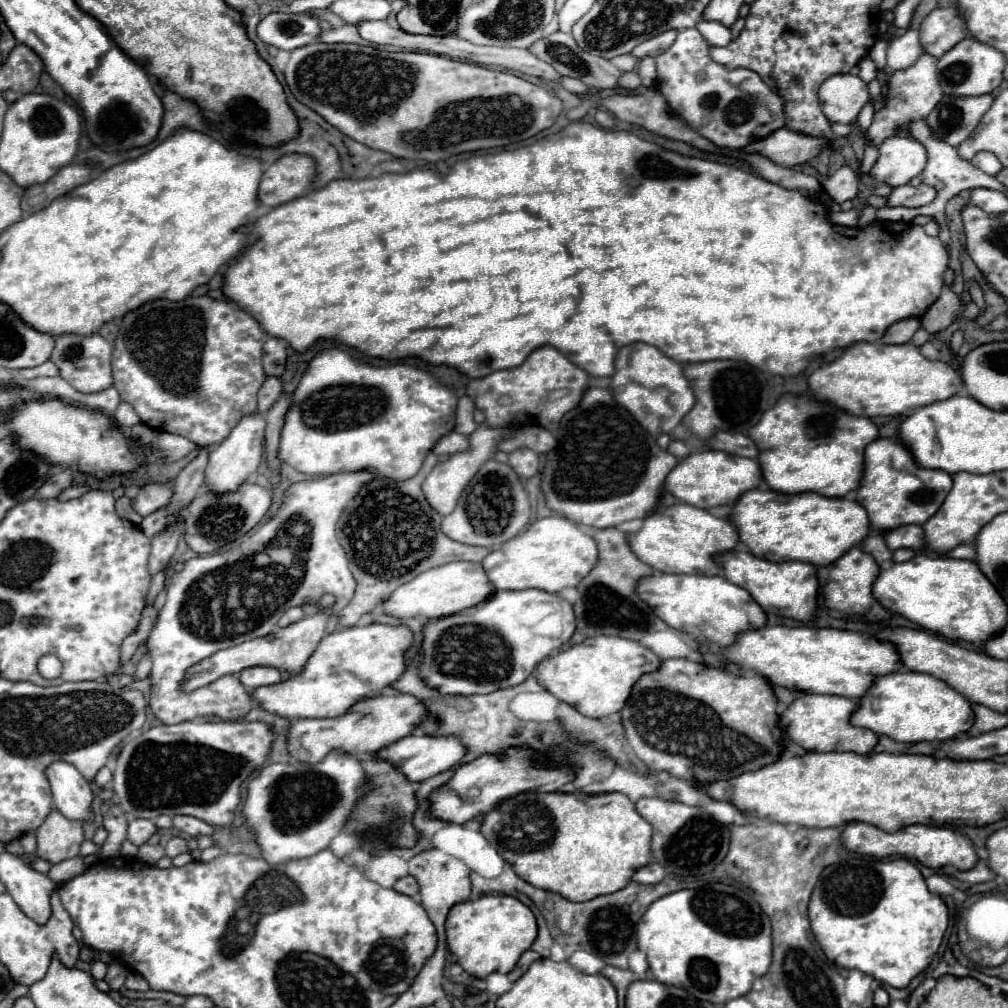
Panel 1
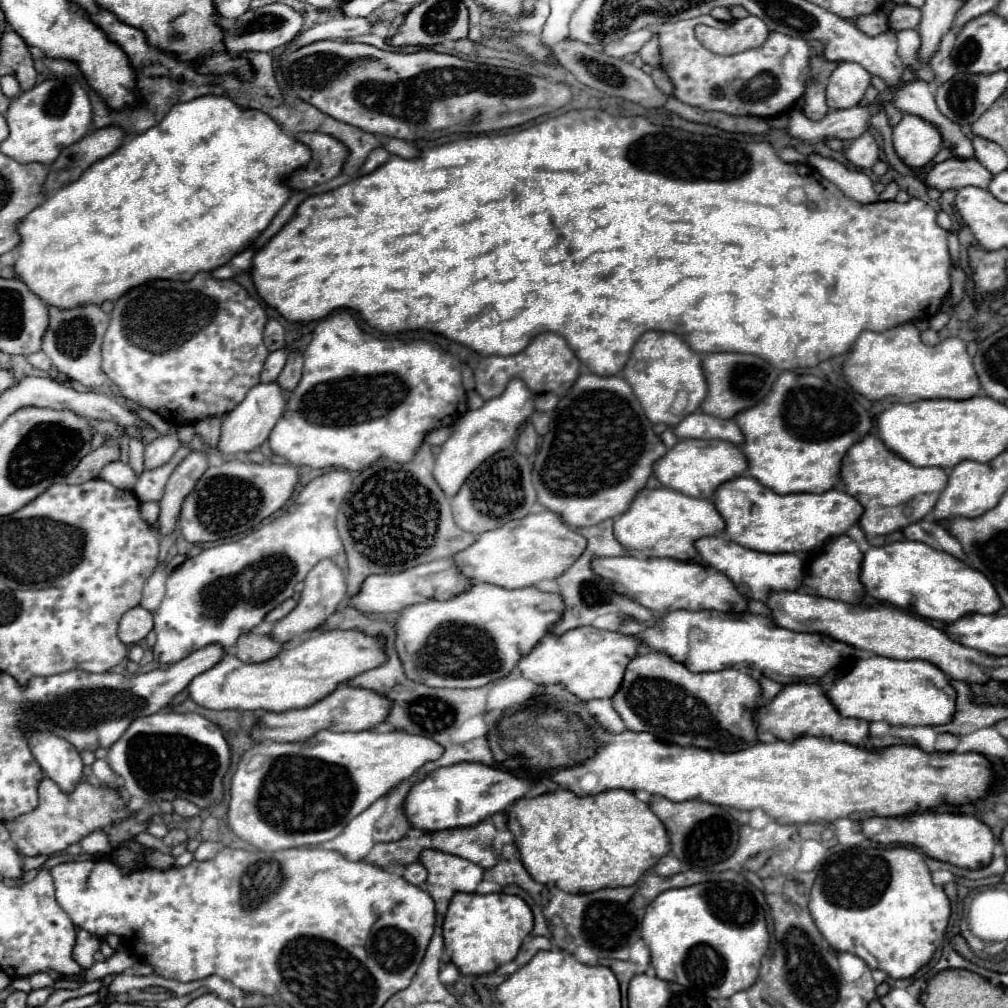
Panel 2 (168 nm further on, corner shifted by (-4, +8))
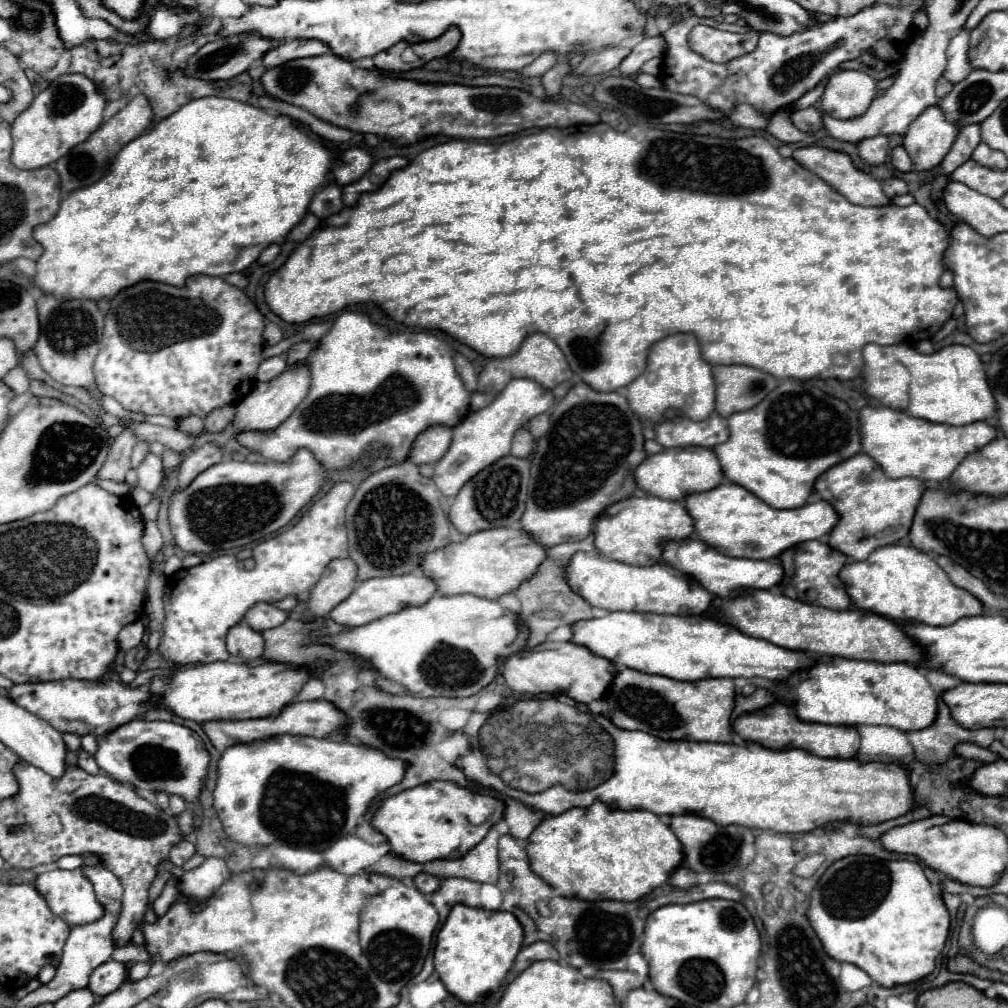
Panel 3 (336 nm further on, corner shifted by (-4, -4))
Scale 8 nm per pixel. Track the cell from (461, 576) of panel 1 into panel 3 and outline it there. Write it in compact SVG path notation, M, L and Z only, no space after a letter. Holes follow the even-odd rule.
M405 574L405 576L363 580L347 600L343 600L337 608L333 608L329 618L335 620L337 624L345 624L345 626L365 626L387 614L401 612L407 606L421 606L421 604L429 602L435 594L437 594L437 586L425 574Z

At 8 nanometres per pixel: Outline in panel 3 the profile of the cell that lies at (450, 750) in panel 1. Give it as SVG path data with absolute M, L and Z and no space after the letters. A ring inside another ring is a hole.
M277 736L253 744L227 748L219 760L219 778L213 792L215 810L227 836L241 846L293 846L323 852L329 842L351 834L373 800L403 780L407 762L369 746L333 742L311 736Z

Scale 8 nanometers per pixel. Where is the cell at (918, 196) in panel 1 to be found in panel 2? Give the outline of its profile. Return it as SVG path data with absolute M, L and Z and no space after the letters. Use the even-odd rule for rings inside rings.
M949 158L935 168L925 178L925 184L935 186L937 190L977 186L987 188L993 180L993 174L977 158Z

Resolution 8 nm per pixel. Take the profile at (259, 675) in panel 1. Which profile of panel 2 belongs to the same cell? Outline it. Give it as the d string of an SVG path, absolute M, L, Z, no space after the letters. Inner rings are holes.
M245 632L239 636L235 646L235 656L243 662L265 662L281 650L279 640L273 640L273 636L261 636L253 632Z

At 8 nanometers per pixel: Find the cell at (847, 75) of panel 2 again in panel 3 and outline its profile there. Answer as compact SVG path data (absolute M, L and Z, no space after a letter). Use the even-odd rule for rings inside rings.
M837 70L829 76L821 108L833 118L857 118L875 98L875 80L859 70Z

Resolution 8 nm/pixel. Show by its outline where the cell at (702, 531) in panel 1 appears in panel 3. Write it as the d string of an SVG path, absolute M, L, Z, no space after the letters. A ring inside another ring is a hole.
M631 496L609 506L597 520L593 532L595 546L601 556L609 560L621 560L625 564L653 566L663 560L663 544L691 538L695 534L695 524L683 502L661 500L657 496Z

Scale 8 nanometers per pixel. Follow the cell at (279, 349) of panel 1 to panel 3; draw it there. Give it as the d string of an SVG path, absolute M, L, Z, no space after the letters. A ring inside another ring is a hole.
M267 324L265 332L263 332L265 346L275 346L277 342L281 342L281 338L283 338L283 334L281 334L279 326L277 326L277 324Z

